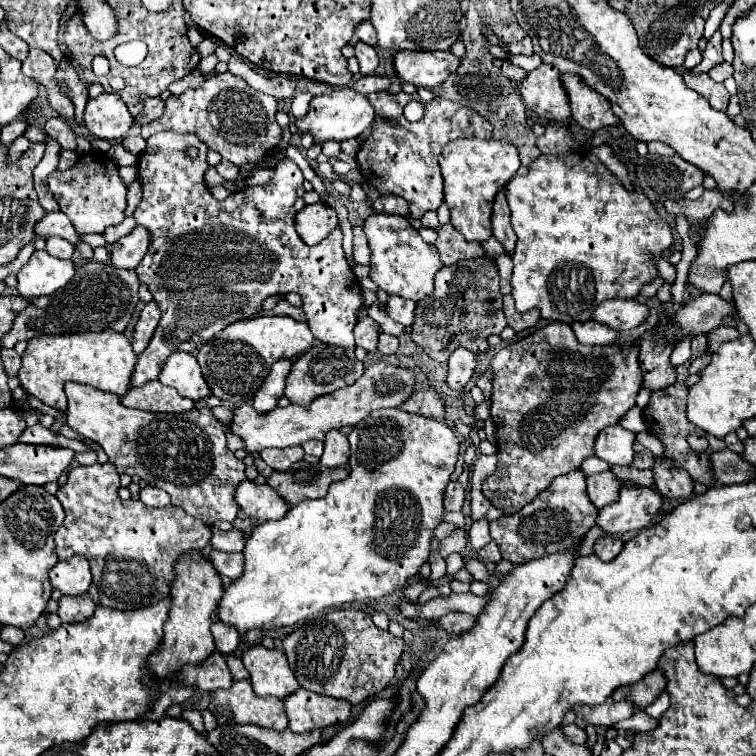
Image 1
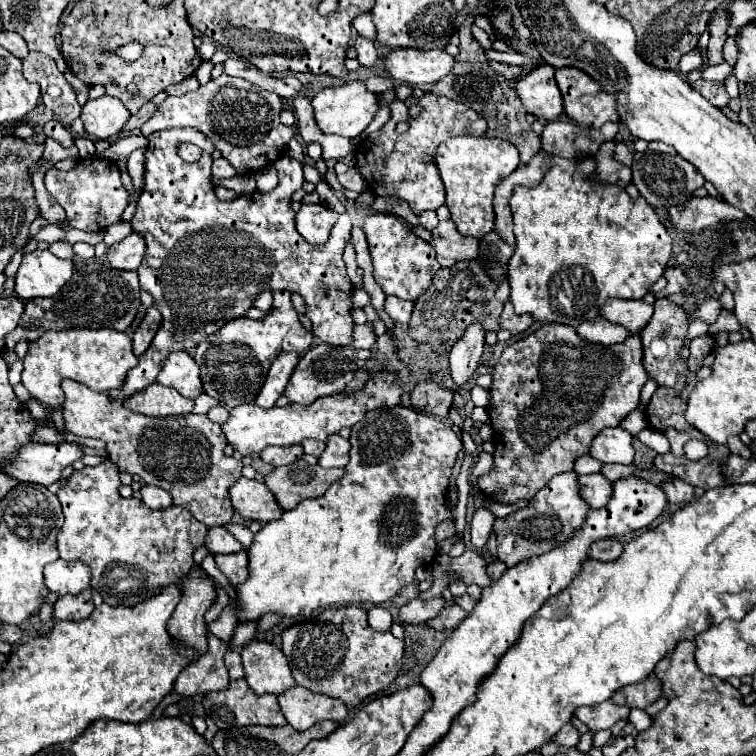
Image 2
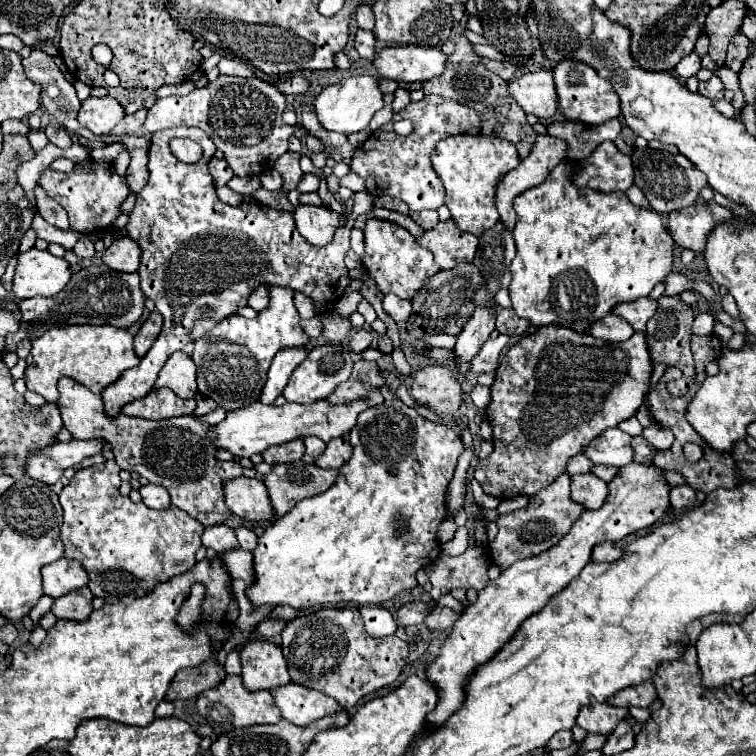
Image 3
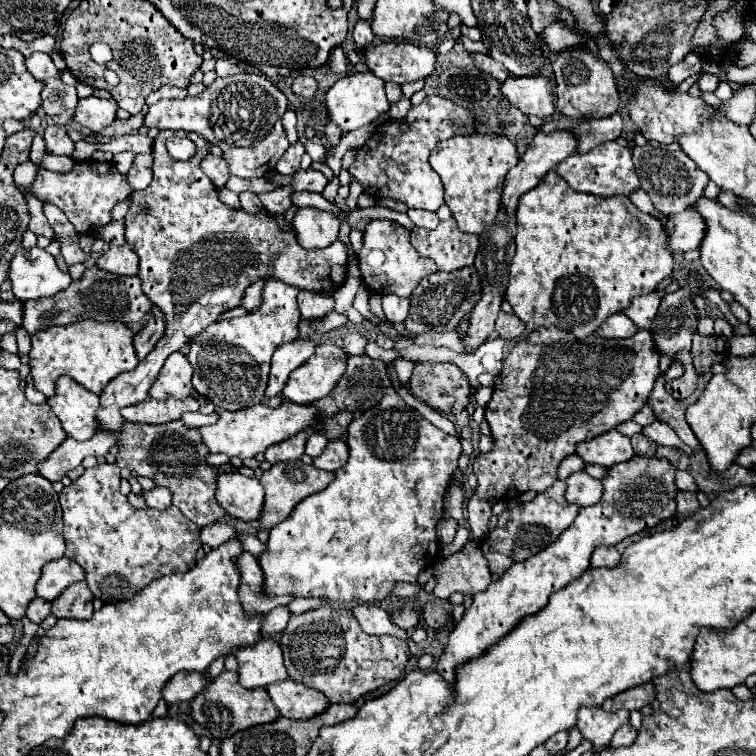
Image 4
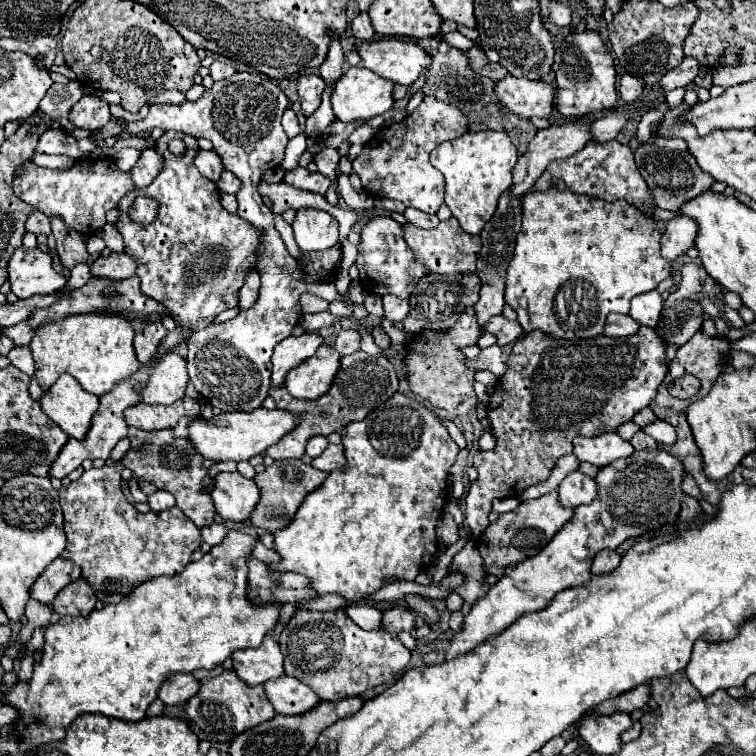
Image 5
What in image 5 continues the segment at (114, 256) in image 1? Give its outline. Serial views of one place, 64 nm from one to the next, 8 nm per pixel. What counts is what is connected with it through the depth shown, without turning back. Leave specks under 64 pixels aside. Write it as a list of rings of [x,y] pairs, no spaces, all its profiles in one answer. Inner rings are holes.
[[[110,254],[110,256],[100,256],[94,260],[90,266],[92,274],[98,278],[108,278],[108,280],[124,280],[136,274],[136,262],[132,256],[124,254]]]

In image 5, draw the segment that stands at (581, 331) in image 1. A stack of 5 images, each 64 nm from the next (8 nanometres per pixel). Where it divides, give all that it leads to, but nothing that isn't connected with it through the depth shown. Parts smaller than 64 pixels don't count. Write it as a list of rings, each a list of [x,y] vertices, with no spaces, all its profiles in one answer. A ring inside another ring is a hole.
[[[608,314],[606,326],[604,326],[604,336],[632,336],[640,326],[636,324],[636,320],[632,320],[632,316],[626,314]]]

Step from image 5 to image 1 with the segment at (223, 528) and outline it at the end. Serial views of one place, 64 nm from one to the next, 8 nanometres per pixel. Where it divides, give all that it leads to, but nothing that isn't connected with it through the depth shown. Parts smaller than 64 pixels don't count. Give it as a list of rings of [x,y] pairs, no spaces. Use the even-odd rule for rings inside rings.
[[[212,528],[212,538],[210,546],[220,552],[242,552],[244,550],[244,540],[242,540],[242,530],[232,528],[228,532]]]

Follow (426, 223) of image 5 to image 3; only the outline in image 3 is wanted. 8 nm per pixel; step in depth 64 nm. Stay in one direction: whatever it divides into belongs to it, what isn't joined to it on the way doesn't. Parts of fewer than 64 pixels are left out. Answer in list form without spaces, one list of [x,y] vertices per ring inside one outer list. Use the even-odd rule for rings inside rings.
[[[424,210],[424,212],[410,212],[410,218],[418,222],[424,230],[432,230],[438,224],[438,212]]]

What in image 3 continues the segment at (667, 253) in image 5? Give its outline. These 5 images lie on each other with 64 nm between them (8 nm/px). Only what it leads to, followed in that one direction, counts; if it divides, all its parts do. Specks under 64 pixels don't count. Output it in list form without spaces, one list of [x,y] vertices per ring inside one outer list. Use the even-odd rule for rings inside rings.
[[[698,200],[694,206],[668,214],[668,232],[680,248],[702,252],[708,232],[720,222],[734,218],[728,208],[718,206],[714,200]]]

